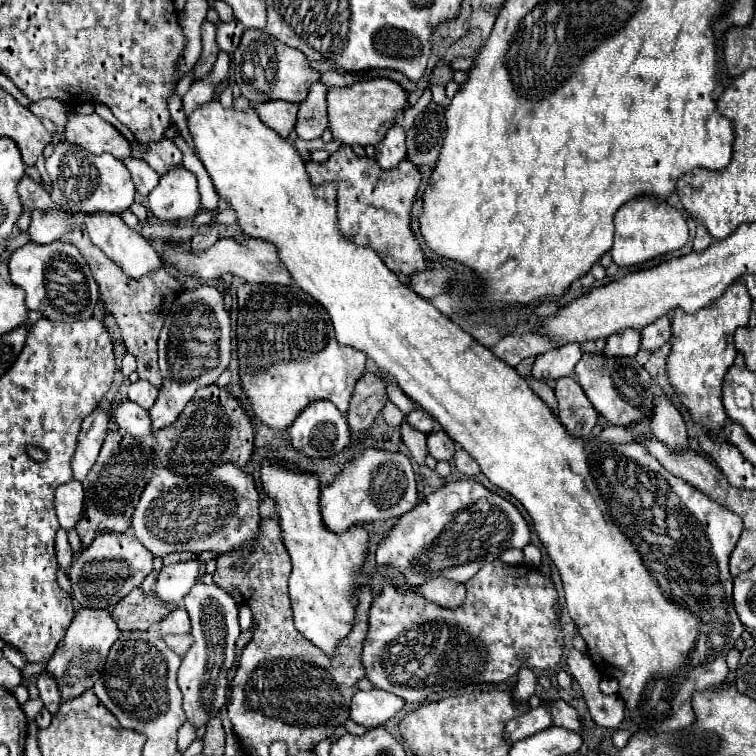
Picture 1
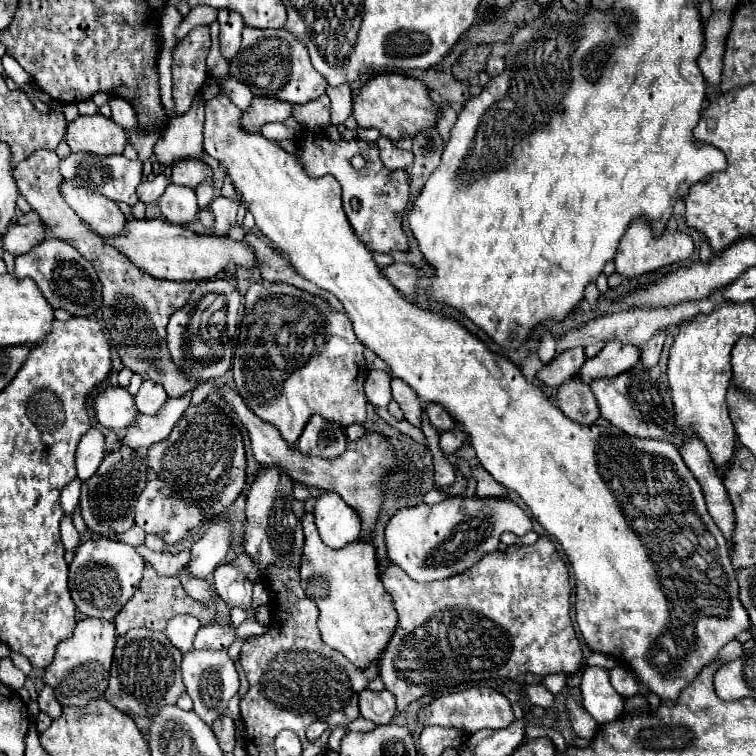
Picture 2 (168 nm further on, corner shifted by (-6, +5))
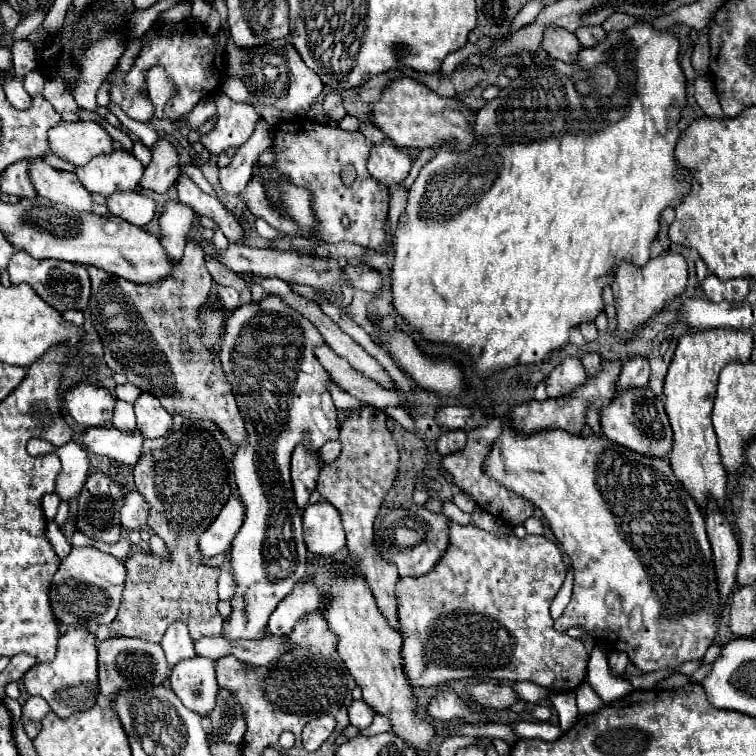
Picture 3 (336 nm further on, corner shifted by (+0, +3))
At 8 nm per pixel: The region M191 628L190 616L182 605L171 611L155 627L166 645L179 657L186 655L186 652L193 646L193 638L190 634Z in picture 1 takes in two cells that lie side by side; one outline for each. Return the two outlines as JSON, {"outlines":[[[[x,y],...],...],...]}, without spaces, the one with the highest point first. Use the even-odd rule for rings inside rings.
{"outlines":[[[[183,606],[177,607],[174,611],[164,617],[155,627],[157,633],[163,638],[167,635],[190,634],[192,628],[190,616]]],[[[192,634],[167,635],[163,637],[163,640],[179,657],[186,655],[186,652],[193,646]]]]}

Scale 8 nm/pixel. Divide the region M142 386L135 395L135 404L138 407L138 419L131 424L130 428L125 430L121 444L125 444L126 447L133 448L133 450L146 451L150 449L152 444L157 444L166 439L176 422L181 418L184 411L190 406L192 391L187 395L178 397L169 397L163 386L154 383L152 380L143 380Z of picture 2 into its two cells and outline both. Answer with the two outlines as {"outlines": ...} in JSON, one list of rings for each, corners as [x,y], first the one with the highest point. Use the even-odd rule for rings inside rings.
{"outlines":[[[[152,380],[143,381],[135,395],[135,404],[138,407],[139,415],[157,415],[169,396],[162,385],[154,383]]],[[[192,391],[187,395],[167,398],[157,415],[138,415],[138,419],[125,430],[121,444],[133,450],[146,451],[152,444],[166,439],[184,411],[190,406]]]]}

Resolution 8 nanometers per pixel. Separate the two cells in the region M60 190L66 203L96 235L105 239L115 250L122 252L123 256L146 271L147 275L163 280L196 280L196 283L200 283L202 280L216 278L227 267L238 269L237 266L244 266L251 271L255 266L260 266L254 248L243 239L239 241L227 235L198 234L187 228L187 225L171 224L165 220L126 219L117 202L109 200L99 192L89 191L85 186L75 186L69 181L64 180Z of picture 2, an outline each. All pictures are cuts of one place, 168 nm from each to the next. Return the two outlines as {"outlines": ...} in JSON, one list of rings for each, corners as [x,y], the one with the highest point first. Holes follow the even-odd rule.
{"outlines":[[[[65,180],[60,190],[66,203],[96,235],[109,239],[123,233],[128,219],[118,208],[117,202],[99,192],[89,191],[85,186],[75,186]]],[[[129,218],[123,233],[118,237],[105,239],[105,242],[122,252],[123,256],[146,271],[147,275],[163,280],[196,280],[196,283],[200,283],[202,280],[216,278],[217,274],[227,267],[238,269],[237,266],[244,266],[251,271],[255,266],[260,266],[254,248],[243,239],[239,241],[227,235],[198,234],[187,228],[187,225],[171,224],[159,219]]]]}

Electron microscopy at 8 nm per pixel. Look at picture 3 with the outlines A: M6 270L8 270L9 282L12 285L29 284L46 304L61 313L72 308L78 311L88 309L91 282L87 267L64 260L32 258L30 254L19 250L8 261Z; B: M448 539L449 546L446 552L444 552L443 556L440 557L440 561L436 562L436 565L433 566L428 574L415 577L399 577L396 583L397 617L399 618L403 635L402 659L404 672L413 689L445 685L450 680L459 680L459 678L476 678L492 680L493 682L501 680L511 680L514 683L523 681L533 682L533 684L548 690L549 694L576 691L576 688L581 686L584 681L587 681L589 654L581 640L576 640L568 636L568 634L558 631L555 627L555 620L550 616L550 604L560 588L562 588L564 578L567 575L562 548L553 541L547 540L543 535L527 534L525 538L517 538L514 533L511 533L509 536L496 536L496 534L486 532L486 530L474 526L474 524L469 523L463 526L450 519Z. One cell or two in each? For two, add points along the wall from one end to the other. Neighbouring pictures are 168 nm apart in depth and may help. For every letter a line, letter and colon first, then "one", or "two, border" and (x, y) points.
A: one
B: one

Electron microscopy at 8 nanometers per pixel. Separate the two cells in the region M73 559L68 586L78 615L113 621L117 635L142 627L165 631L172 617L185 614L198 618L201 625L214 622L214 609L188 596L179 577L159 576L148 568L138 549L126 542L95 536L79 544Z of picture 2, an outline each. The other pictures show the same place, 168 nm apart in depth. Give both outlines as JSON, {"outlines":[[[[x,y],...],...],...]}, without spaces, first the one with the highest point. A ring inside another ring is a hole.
{"outlines":[[[[95,536],[79,544],[69,564],[68,586],[80,616],[114,621],[126,602],[130,601],[144,572],[149,570],[138,549],[126,542]]],[[[149,569],[144,572],[137,592],[134,592],[130,601],[122,607],[121,612],[118,612],[113,623],[116,626],[117,635],[124,635],[132,629],[142,627],[154,631],[165,631],[167,622],[172,617],[185,614],[198,618],[201,625],[207,625],[214,622],[215,611],[188,596],[179,577],[159,576],[156,571]]]]}

